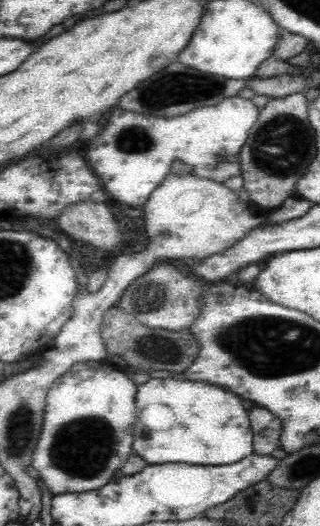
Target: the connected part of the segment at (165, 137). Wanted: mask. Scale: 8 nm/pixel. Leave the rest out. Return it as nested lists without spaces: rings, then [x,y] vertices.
[[[232,96],[224,99],[218,105],[200,107],[189,111],[174,119],[151,119],[150,117],[139,116],[132,111],[122,111],[122,109],[112,109],[110,111],[110,121],[106,129],[90,141],[88,151],[86,151],[86,161],[90,163],[94,175],[101,180],[102,189],[107,196],[124,205],[133,208],[143,208],[150,194],[164,181],[164,178],[172,173],[175,162],[182,162],[188,166],[188,170],[198,178],[212,180],[216,183],[224,184],[228,179],[240,173],[239,165],[229,160],[228,157],[236,155],[240,147],[244,145],[248,137],[250,128],[258,121],[260,107],[254,105],[250,99],[241,96]]]

